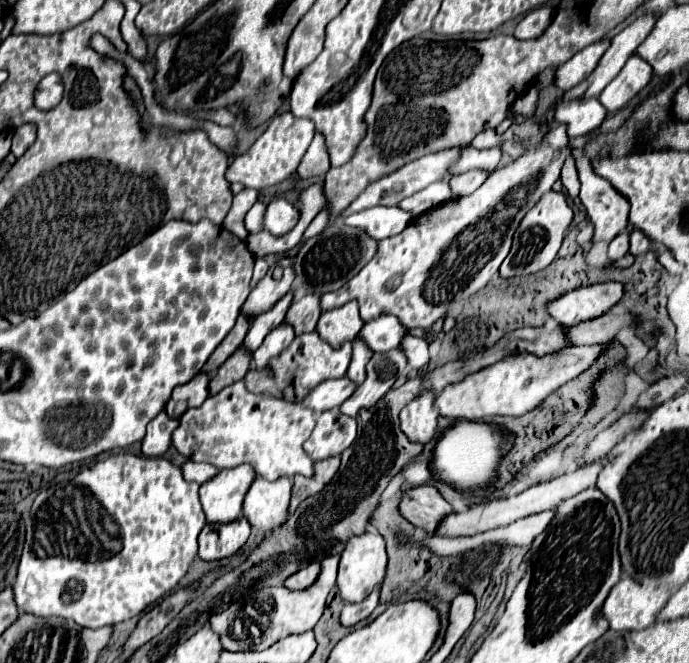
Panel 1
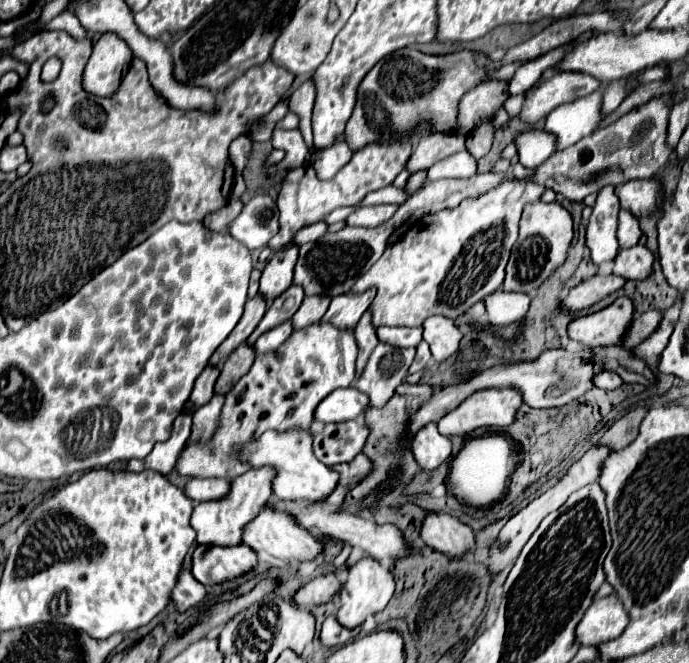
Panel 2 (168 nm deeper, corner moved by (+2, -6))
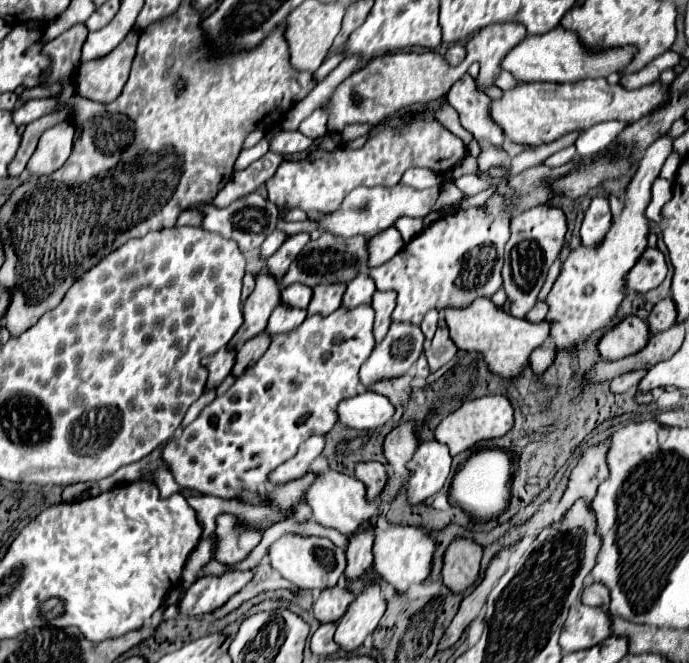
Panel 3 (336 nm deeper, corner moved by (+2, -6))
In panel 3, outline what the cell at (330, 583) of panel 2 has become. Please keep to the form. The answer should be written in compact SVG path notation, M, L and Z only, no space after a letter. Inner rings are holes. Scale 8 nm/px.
M339 586L325 588L313 606L313 614L321 624L337 622L347 612L353 600L355 594L351 594L347 588L339 588Z

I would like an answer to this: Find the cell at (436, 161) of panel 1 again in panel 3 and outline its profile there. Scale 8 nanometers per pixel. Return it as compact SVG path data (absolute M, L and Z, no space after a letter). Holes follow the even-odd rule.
M279 230L271 232L271 234L265 238L265 244L261 244L259 258L261 258L261 260L267 260L267 258L285 242L285 238L287 238L287 234L283 234L283 232L279 232Z

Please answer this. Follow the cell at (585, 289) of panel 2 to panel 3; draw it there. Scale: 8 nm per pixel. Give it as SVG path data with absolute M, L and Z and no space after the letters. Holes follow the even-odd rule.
M477 298L465 308L445 308L445 322L457 348L467 352L479 352L489 368L499 378L515 380L527 366L529 354L549 338L549 324L531 324L525 318L513 318L499 310L489 298Z

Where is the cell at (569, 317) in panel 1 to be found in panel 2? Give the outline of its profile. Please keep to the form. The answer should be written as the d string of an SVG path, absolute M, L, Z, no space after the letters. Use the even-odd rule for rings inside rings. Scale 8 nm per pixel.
M619 296L607 308L579 316L569 322L569 338L577 340L585 346L607 346L621 344L621 336L625 334L633 316L633 304L627 296Z

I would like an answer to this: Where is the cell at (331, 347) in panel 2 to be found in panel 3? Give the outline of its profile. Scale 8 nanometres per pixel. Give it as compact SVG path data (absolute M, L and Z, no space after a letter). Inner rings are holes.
M359 304L357 308L345 308L341 306L339 310L335 310L333 314L329 316L321 316L321 314L315 314L315 316L307 316L305 322L295 328L293 332L287 332L285 336L273 336L273 342L269 346L269 350L265 352L265 356L261 360L257 360L255 366L247 368L239 378L237 382L221 396L217 396L189 426L185 426L183 430L179 430L161 450L161 458L163 462L167 464L167 468L171 470L171 474L175 476L175 482L185 486L185 488L191 488L191 490L197 490L201 494L211 494L211 496L219 496L223 500L235 500L237 498L237 492L243 492L243 490L249 490L249 492L263 492L269 484L269 472L273 472L273 468L277 468L279 464L283 464L285 460L293 458L297 454L297 448L313 434L327 434L333 424L339 420L337 416L337 404L343 400L343 398L353 398L359 394L361 390L361 382L359 382L359 368L361 364L369 358L369 354L373 352L373 346L375 346L375 340L373 340L373 308L369 304Z

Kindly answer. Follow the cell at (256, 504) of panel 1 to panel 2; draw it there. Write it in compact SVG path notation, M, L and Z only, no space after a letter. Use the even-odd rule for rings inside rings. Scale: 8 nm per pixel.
M269 502L259 510L253 520L249 520L249 524L245 524L243 542L253 550L263 550L275 558L295 558L299 562L315 560L321 554L321 544L305 528L301 528L293 520L293 516L289 516L289 512L281 512Z

